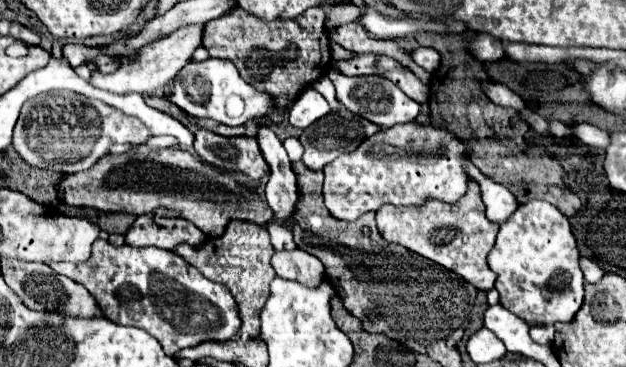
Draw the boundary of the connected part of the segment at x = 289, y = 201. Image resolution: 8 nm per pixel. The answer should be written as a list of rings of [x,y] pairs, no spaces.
[[[258,128],[258,144],[270,164],[270,178],[266,182],[266,202],[274,210],[276,222],[282,222],[290,218],[292,210],[296,208],[296,176],[292,174],[290,158],[282,142],[270,128]]]

